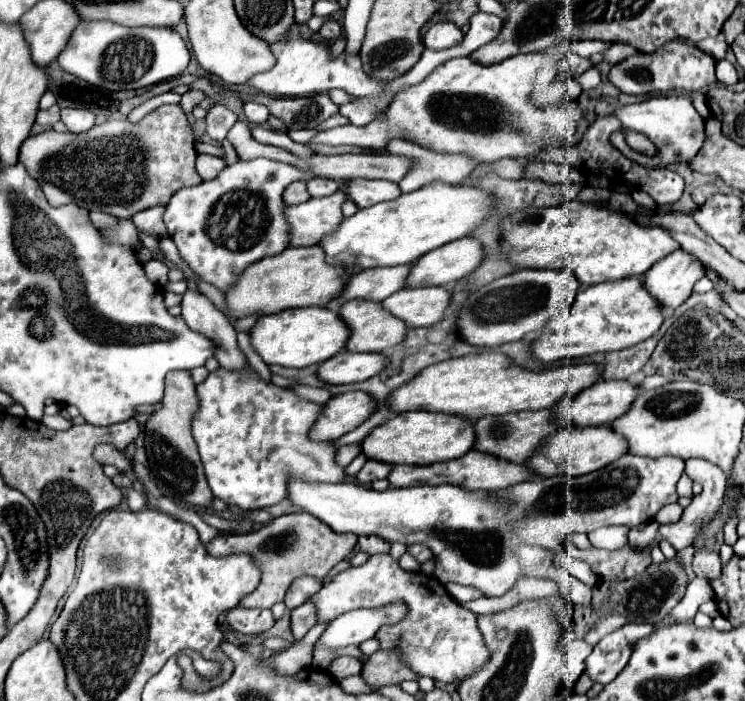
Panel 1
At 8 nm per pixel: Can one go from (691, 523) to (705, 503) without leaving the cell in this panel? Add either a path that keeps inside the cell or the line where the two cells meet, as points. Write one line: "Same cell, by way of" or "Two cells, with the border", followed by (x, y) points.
Same cell, by way of (694, 513)

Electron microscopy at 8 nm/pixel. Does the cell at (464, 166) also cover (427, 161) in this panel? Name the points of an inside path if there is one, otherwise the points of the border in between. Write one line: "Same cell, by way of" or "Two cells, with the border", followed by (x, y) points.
Same cell, by way of (445, 162)

